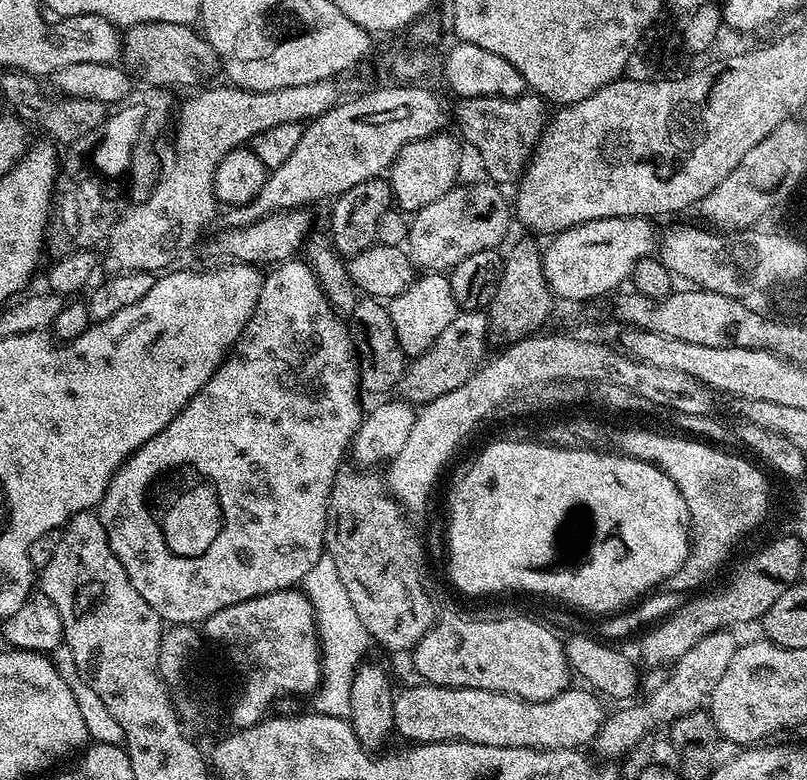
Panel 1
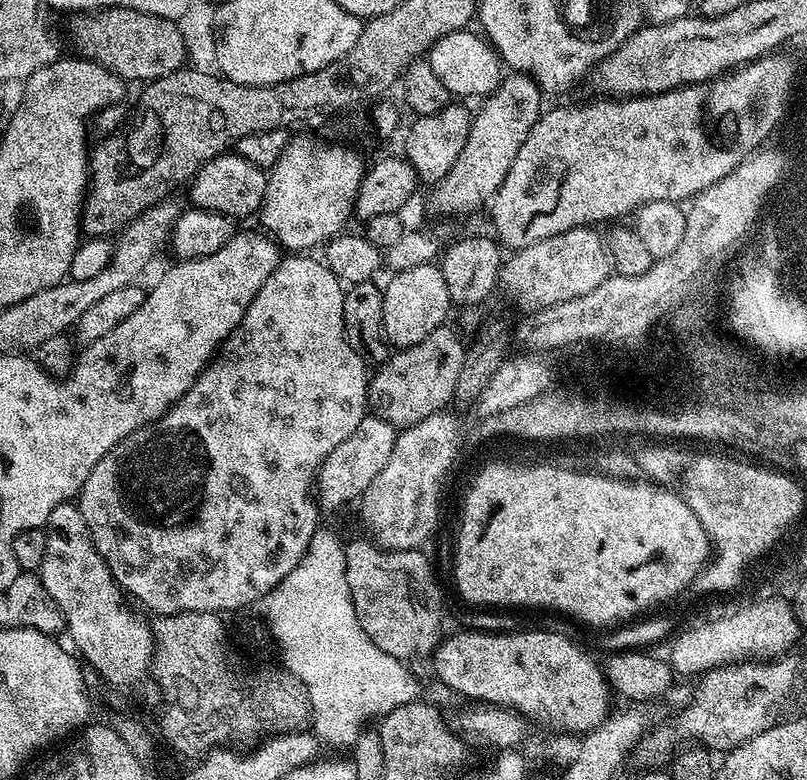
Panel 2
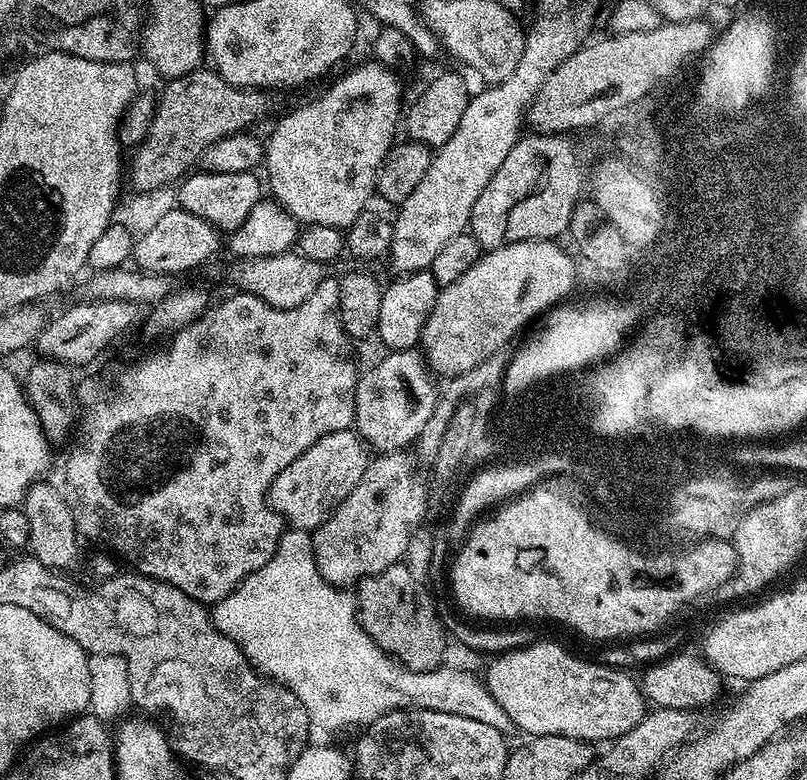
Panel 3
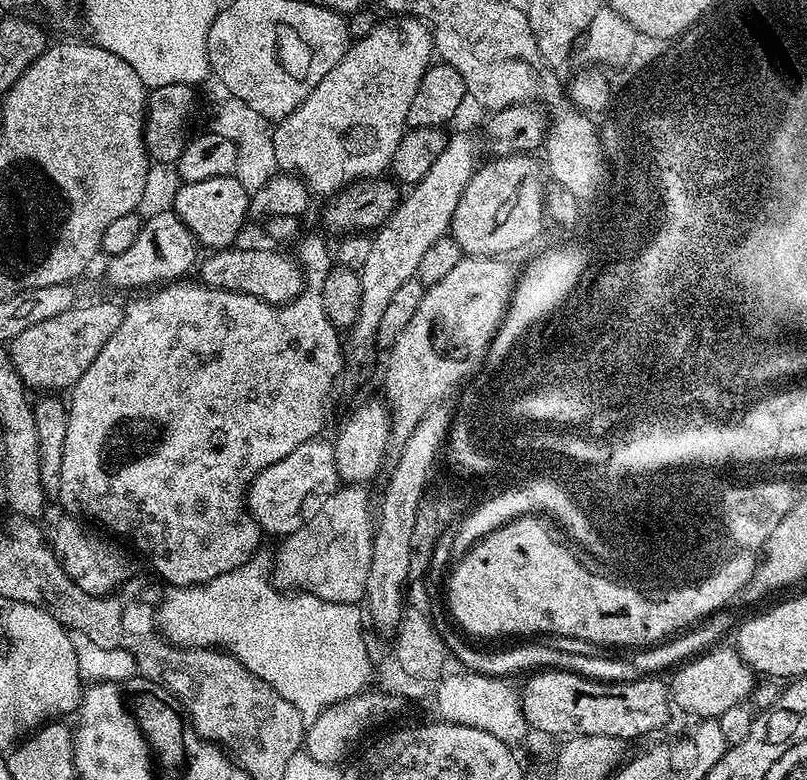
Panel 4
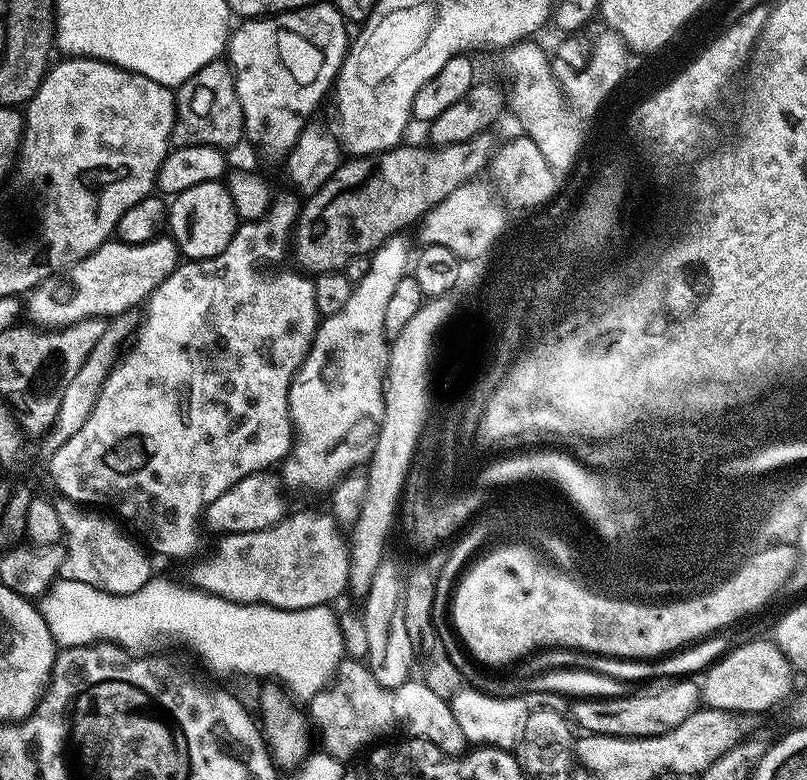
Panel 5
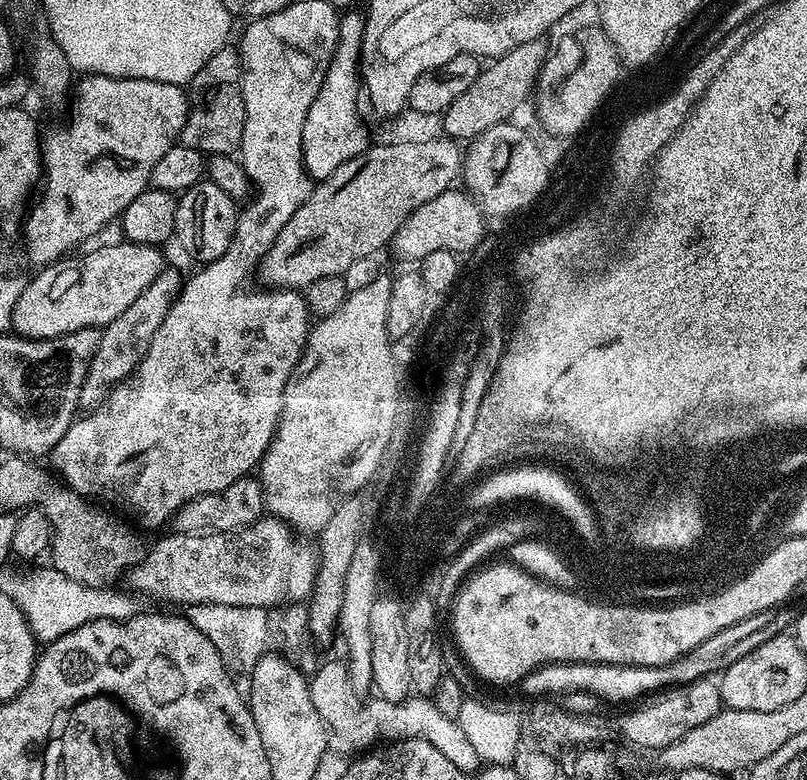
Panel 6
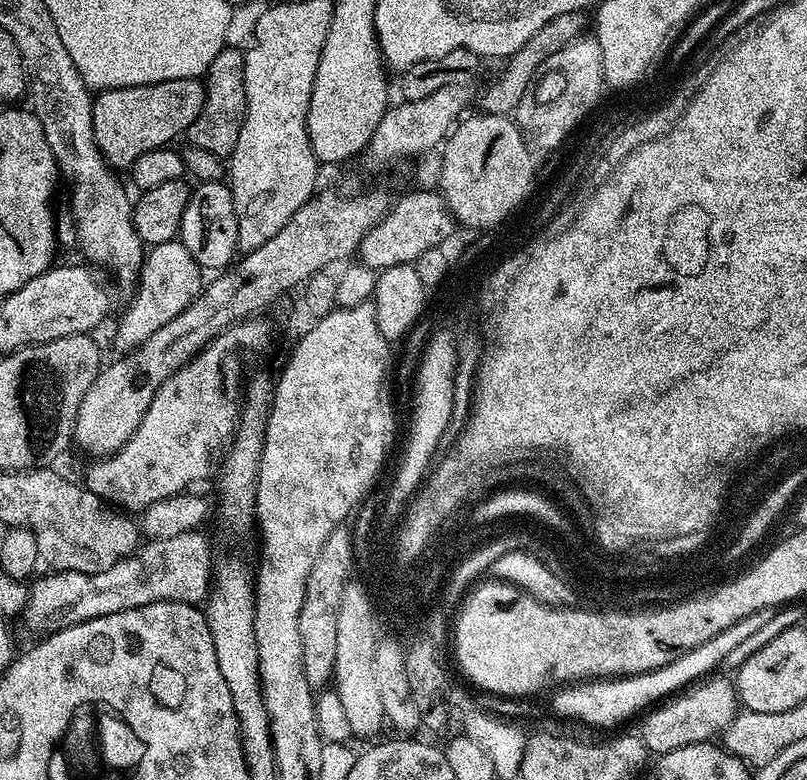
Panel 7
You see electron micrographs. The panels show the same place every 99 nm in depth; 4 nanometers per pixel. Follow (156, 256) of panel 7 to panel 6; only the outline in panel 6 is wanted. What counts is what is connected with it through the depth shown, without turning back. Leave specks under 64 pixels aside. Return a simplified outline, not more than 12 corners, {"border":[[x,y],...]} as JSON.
{"border":[[165,270],[104,325],[80,391],[99,408],[162,326],[182,276]]}

